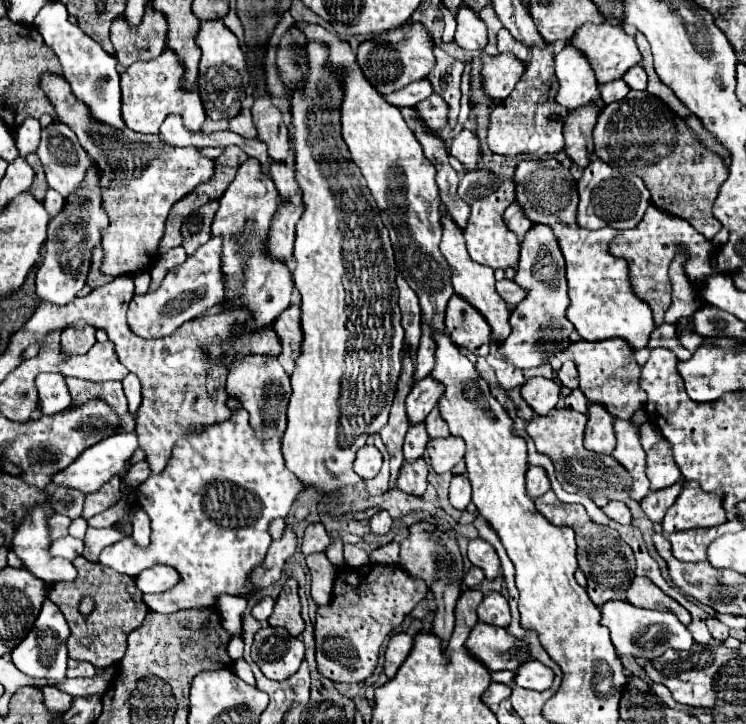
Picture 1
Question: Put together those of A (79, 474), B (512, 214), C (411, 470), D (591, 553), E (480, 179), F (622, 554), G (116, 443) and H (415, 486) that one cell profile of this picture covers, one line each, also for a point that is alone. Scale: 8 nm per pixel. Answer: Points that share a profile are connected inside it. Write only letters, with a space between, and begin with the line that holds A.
A G
B
C H
D F
E

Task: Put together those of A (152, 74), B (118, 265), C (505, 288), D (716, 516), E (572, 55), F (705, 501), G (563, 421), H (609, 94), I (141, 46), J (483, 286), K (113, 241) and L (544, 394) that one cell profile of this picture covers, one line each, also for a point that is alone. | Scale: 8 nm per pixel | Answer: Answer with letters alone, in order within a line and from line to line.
A
B K
C
D F
E
G
H
I
J
L

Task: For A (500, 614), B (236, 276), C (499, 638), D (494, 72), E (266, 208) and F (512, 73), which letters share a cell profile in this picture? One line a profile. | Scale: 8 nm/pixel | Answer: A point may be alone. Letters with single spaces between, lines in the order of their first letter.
A
B E
C
D F

